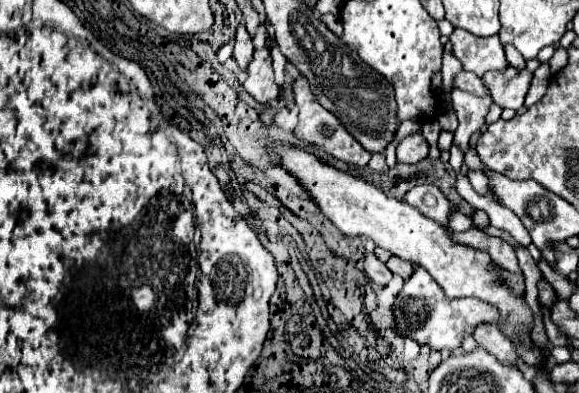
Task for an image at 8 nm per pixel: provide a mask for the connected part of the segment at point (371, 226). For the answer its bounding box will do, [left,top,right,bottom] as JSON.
[271,141,545,367]

